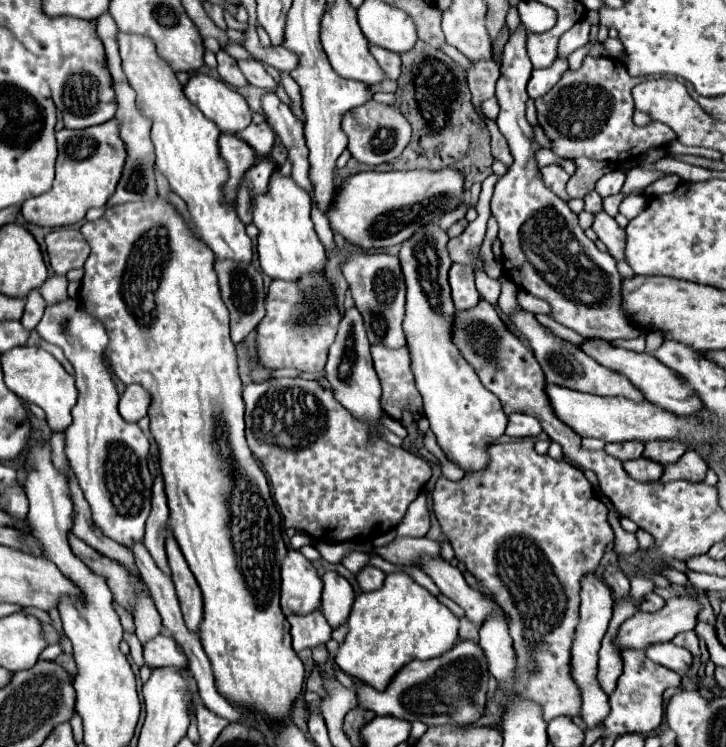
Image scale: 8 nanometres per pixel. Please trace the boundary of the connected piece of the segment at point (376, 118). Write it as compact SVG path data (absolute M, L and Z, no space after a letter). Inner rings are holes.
M368 100L366 104L350 110L342 120L342 130L348 136L348 150L352 158L368 166L378 166L398 158L410 142L412 132L408 120L400 114L400 110L394 104L380 104L374 100Z

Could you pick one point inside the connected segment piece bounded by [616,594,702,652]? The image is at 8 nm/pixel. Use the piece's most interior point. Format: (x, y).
(679, 615)

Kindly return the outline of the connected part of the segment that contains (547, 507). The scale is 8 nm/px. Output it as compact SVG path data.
M532 438L492 444L488 454L490 464L484 470L466 472L458 482L450 482L444 476L438 478L432 492L434 514L448 536L456 558L494 592L498 606L508 616L510 636L518 654L518 678L514 690L542 704L544 720L556 716L578 716L580 690L570 678L572 634L578 624L580 582L586 574L596 570L606 546L614 540L614 532L606 522L608 508L578 468L564 460L554 460L548 454L540 456L534 450Z

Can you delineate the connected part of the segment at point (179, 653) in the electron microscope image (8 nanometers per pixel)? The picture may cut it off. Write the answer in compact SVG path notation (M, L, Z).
M158 634L156 638L142 644L142 656L146 666L160 668L160 666L188 666L188 658L184 650L172 640L170 636Z

